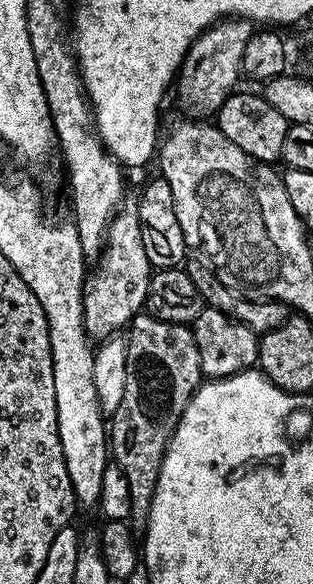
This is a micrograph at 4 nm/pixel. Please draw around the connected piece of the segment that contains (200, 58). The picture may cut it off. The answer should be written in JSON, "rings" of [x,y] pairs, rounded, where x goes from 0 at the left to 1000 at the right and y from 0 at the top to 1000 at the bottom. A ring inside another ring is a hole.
{"rings":[[[722,31],[645,55],[607,75],[559,140],[565,175],[594,204],[677,204],[735,161],[760,152],[757,139],[773,139],[776,134],[776,87],[808,57],[812,39],[780,31]]]}

